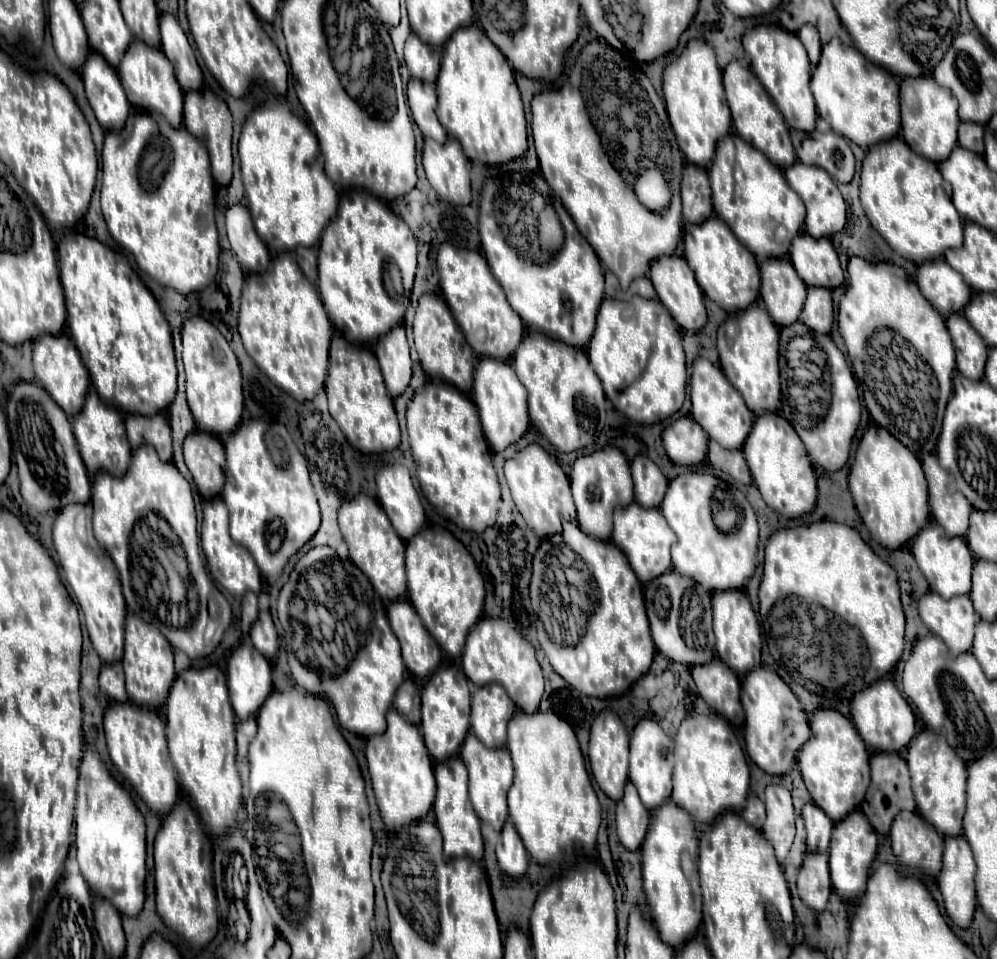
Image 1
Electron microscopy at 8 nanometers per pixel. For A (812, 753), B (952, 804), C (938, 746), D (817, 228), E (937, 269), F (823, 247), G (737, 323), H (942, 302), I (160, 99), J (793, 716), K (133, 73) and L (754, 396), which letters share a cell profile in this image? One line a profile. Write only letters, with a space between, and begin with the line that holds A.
A
B C
D
E H
F
G L
I K
J

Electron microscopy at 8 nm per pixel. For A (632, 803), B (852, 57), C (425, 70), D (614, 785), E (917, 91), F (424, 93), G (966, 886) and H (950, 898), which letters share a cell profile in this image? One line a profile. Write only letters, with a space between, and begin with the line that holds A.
A
B
C
D
E
F
G H

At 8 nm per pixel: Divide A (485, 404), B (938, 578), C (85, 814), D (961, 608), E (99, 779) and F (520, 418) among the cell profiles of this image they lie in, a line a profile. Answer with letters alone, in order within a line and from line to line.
A F
B
C E
D

